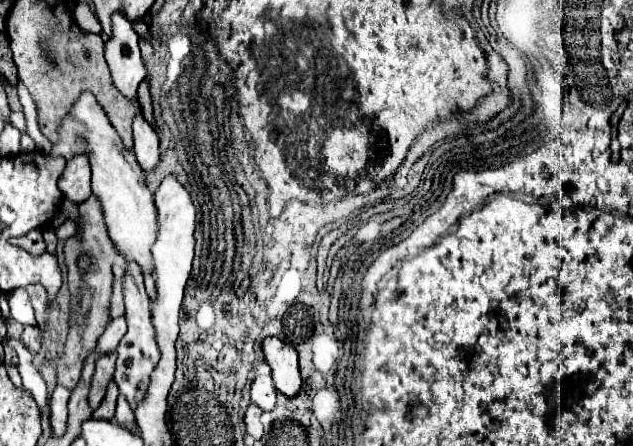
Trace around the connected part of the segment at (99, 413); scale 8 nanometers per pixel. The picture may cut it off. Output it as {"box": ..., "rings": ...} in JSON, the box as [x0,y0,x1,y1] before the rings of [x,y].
{"box":[93,381,119,421],"rings":[[[111,381],[109,387],[107,387],[107,395],[105,395],[103,403],[99,405],[99,409],[95,409],[95,415],[93,415],[93,417],[111,421],[111,419],[113,419],[113,413],[115,413],[115,401],[117,401],[117,395],[119,395],[117,385],[113,385],[113,381]]]}

